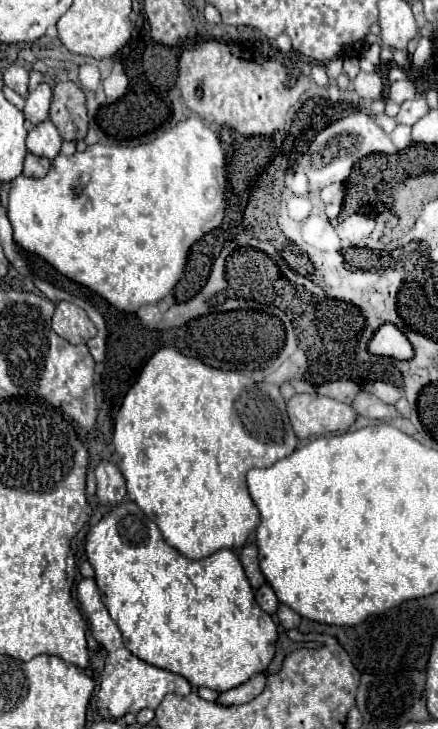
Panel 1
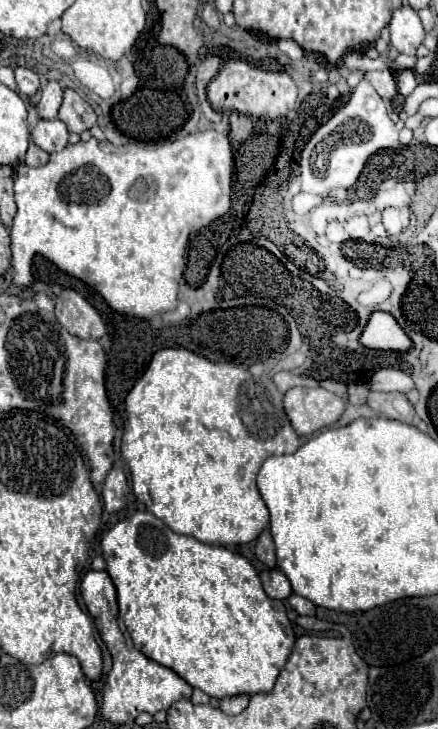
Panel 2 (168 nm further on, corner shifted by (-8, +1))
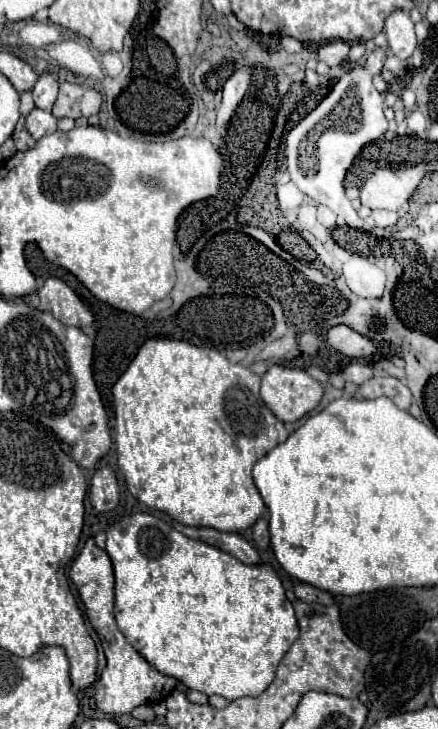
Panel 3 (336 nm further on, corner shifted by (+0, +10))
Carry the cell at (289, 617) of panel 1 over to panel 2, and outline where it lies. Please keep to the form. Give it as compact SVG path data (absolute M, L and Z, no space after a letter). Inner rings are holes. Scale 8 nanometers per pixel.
M292 594L292 596L288 598L288 602L290 602L290 606L292 606L300 616L314 616L316 606L314 606L310 600L306 600L306 598L302 598L302 596Z

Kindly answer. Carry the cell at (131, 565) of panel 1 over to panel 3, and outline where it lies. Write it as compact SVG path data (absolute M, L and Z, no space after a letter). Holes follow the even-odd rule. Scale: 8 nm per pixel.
M136 513L130 517L122 517L118 523L114 523L108 529L108 539L106 539L106 551L112 559L114 565L114 615L118 629L124 633L124 637L130 641L130 645L162 675L174 677L178 681L182 681L188 689L196 689L200 693L210 695L222 695L226 699L238 699L244 695L250 697L258 697L260 693L264 693L268 689L268 685L274 681L276 675L276 667L280 663L280 659L286 655L286 651L290 649L290 645L298 639L298 621L294 617L294 607L292 603L286 599L284 587L280 577L276 575L276 571L266 565L266 563L258 563L258 565L244 565L238 559L234 559L230 553L220 551L214 545L208 545L204 541L198 539L190 539L186 535L182 535L180 531L172 529L170 525L166 525L164 521L160 521L158 517L150 515L150 513Z

